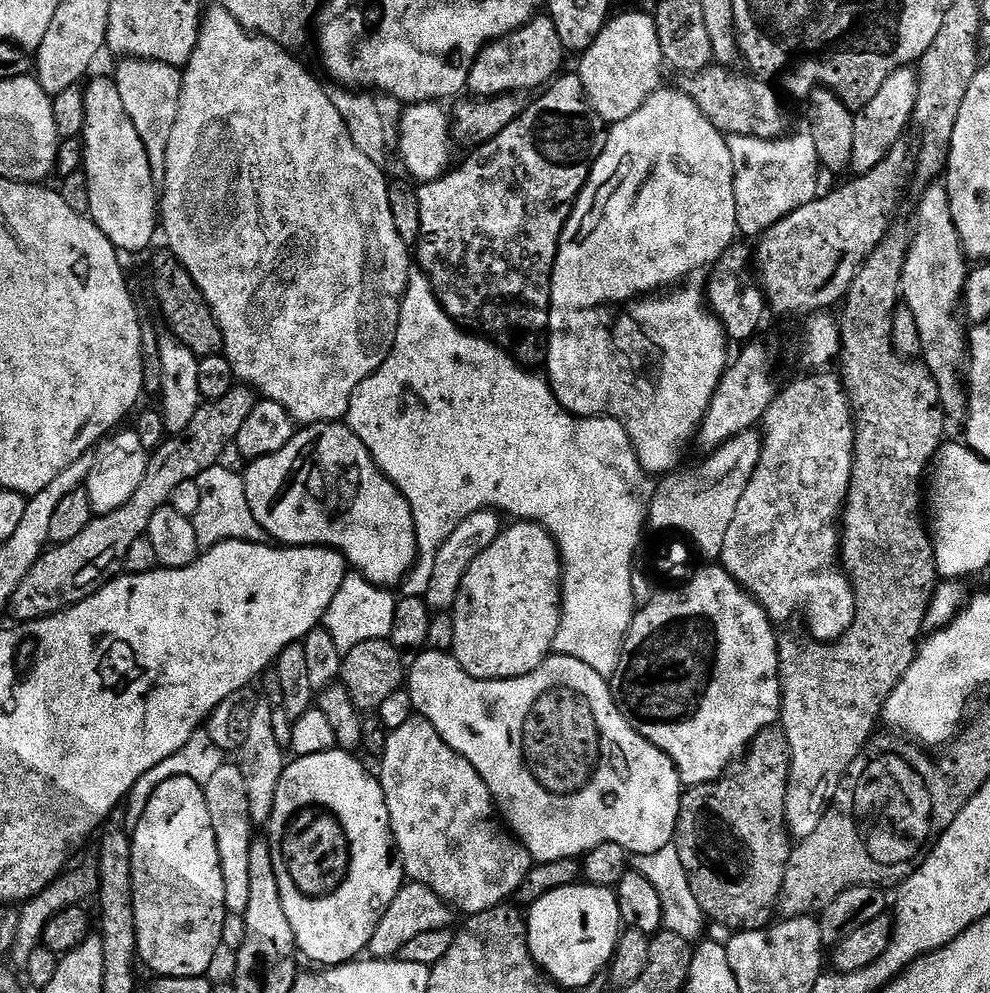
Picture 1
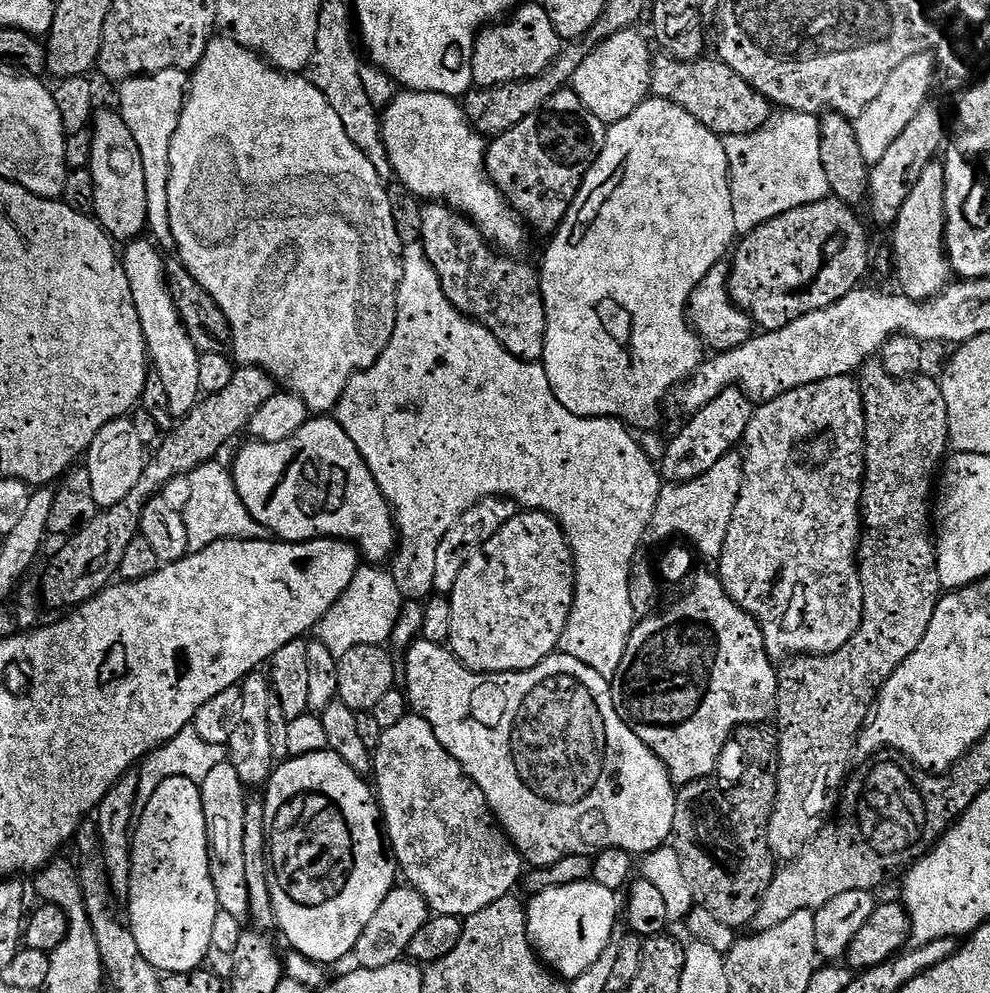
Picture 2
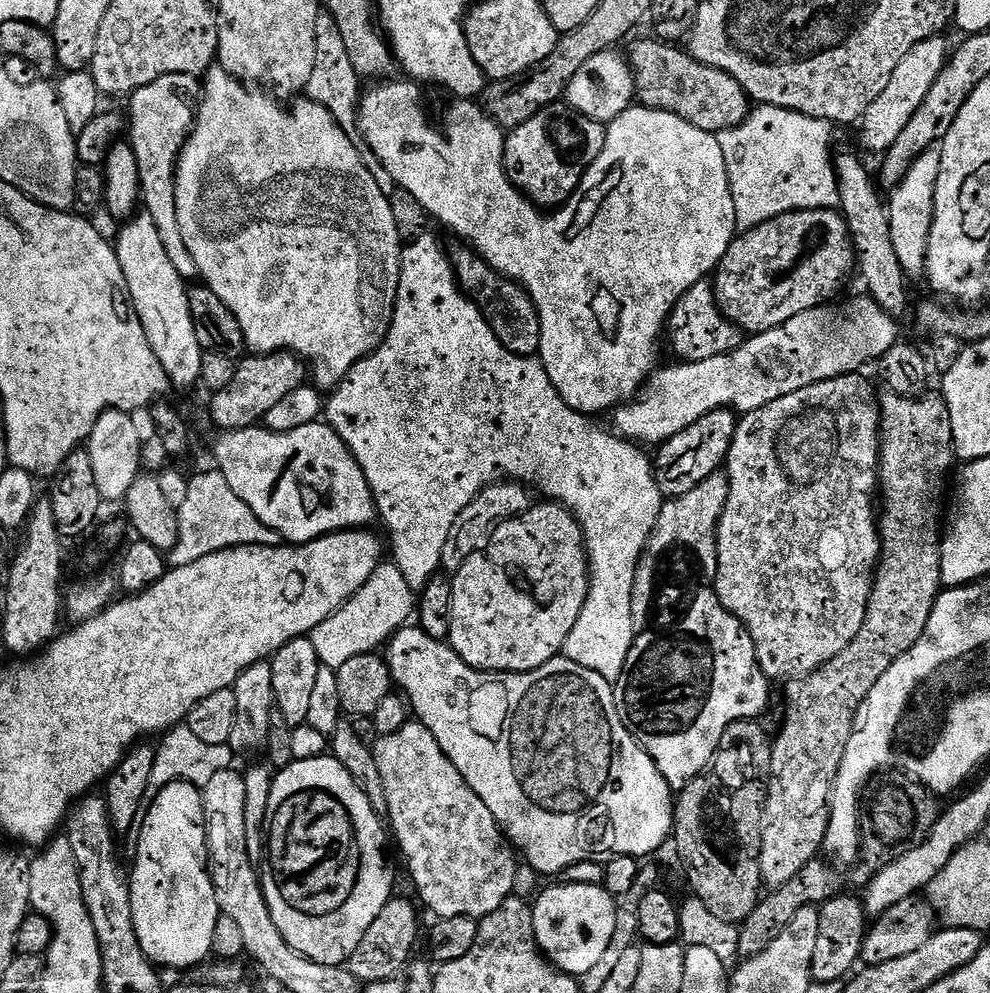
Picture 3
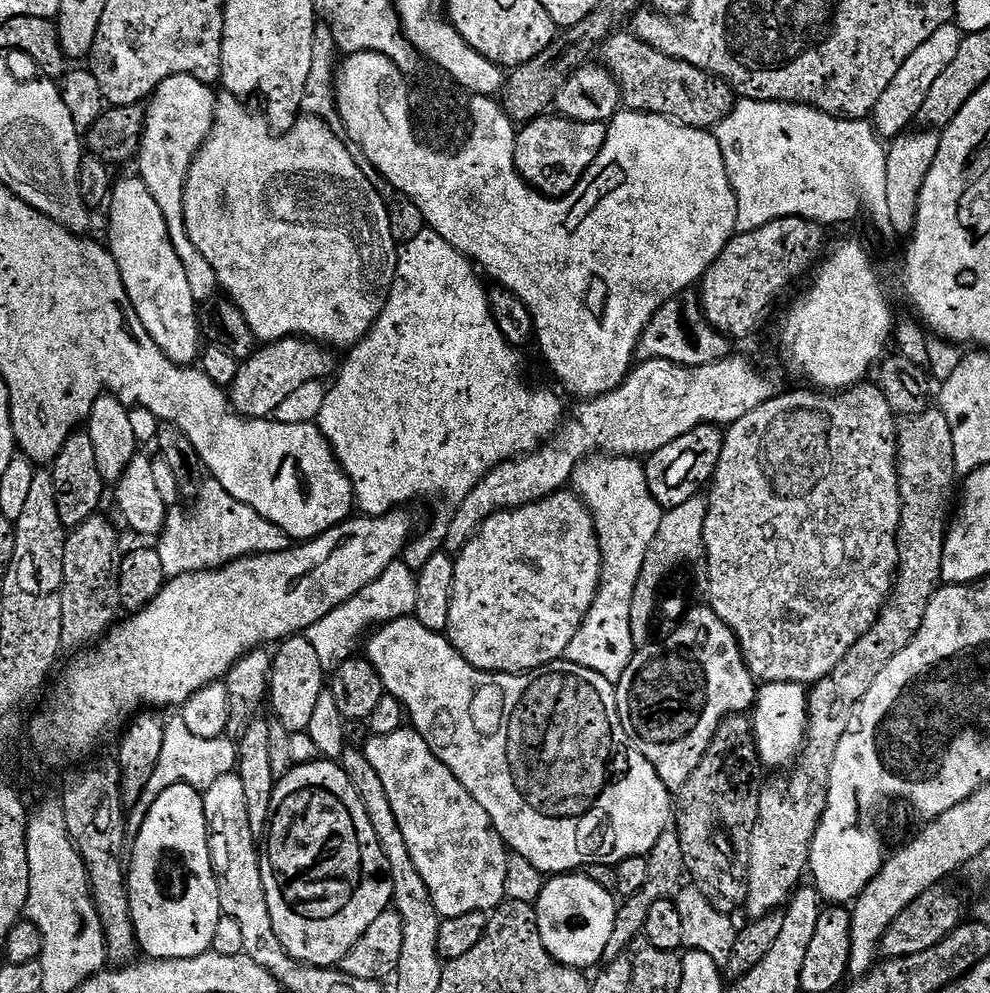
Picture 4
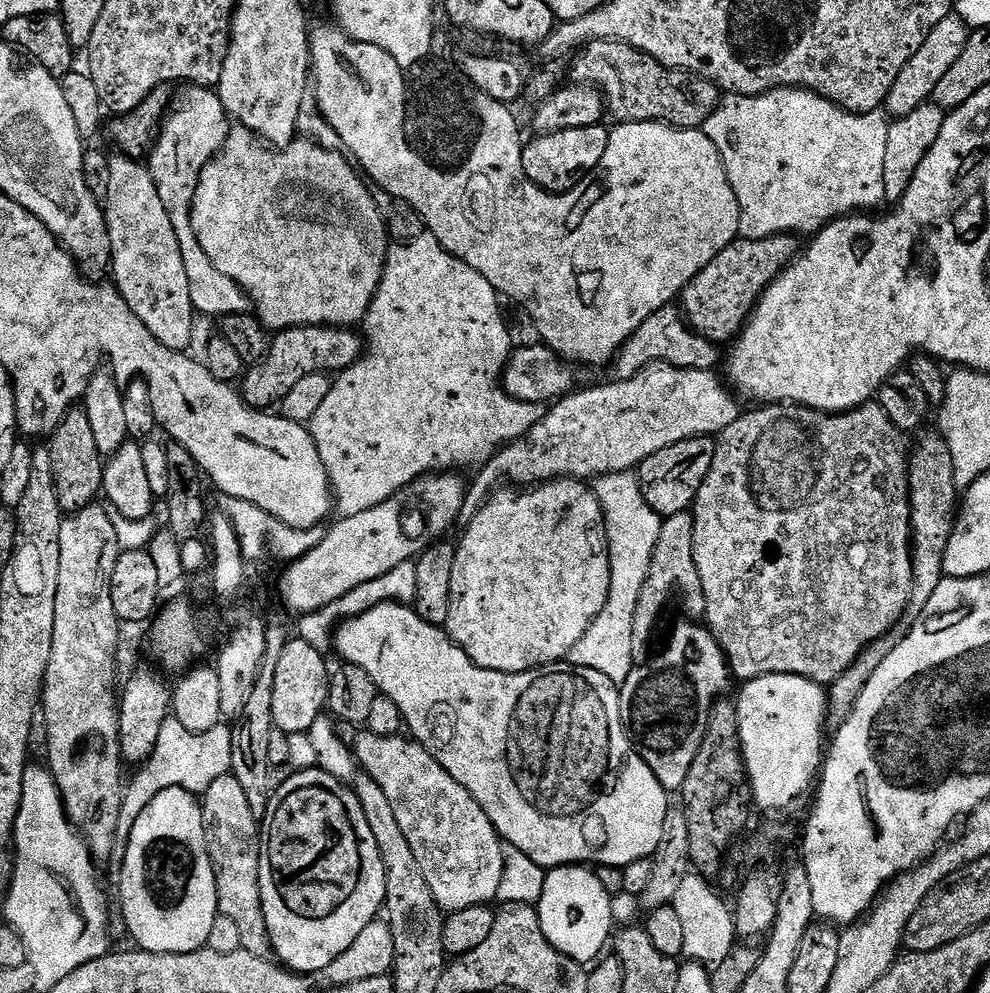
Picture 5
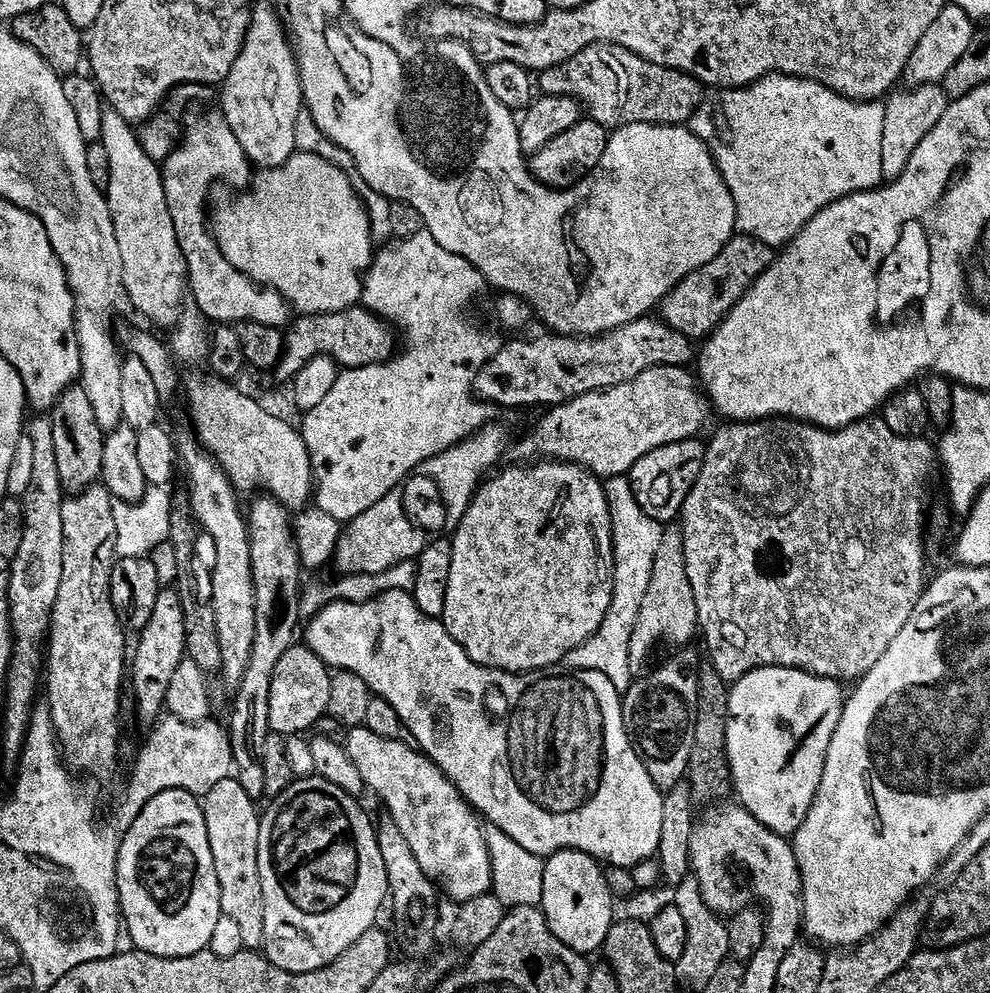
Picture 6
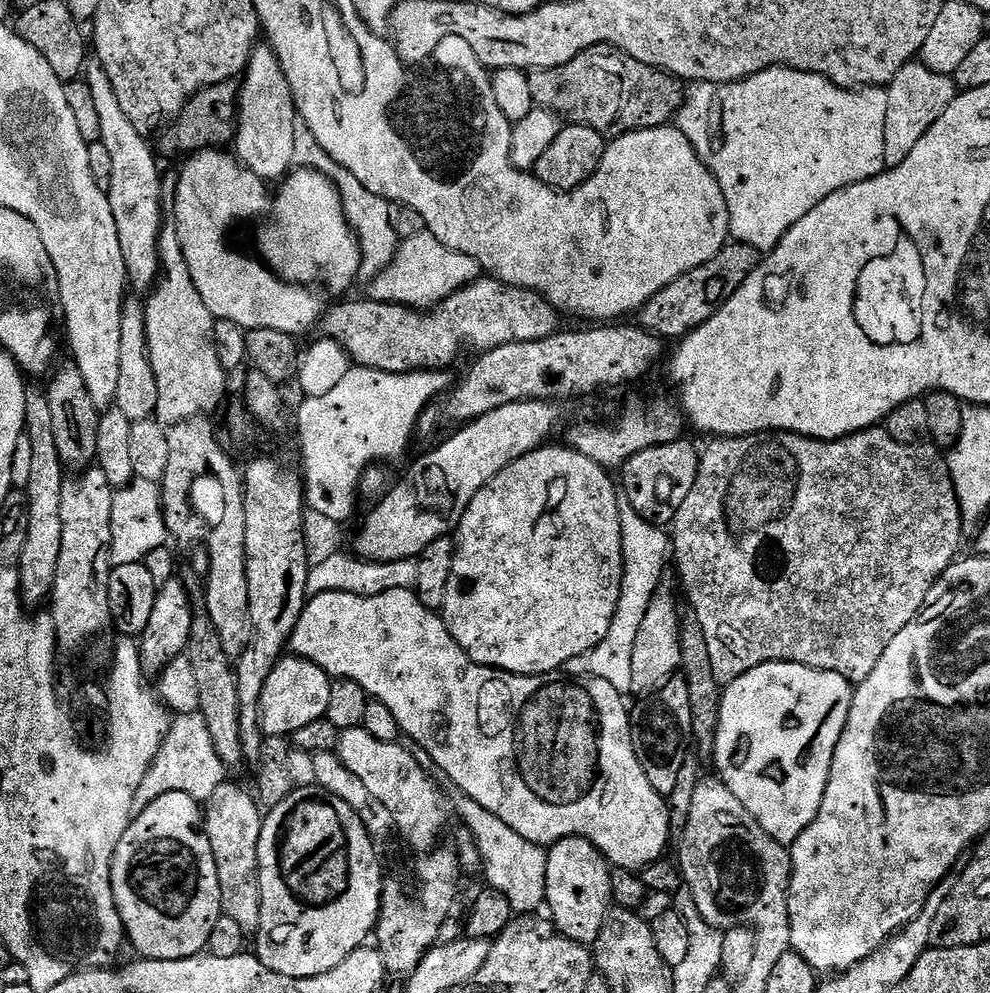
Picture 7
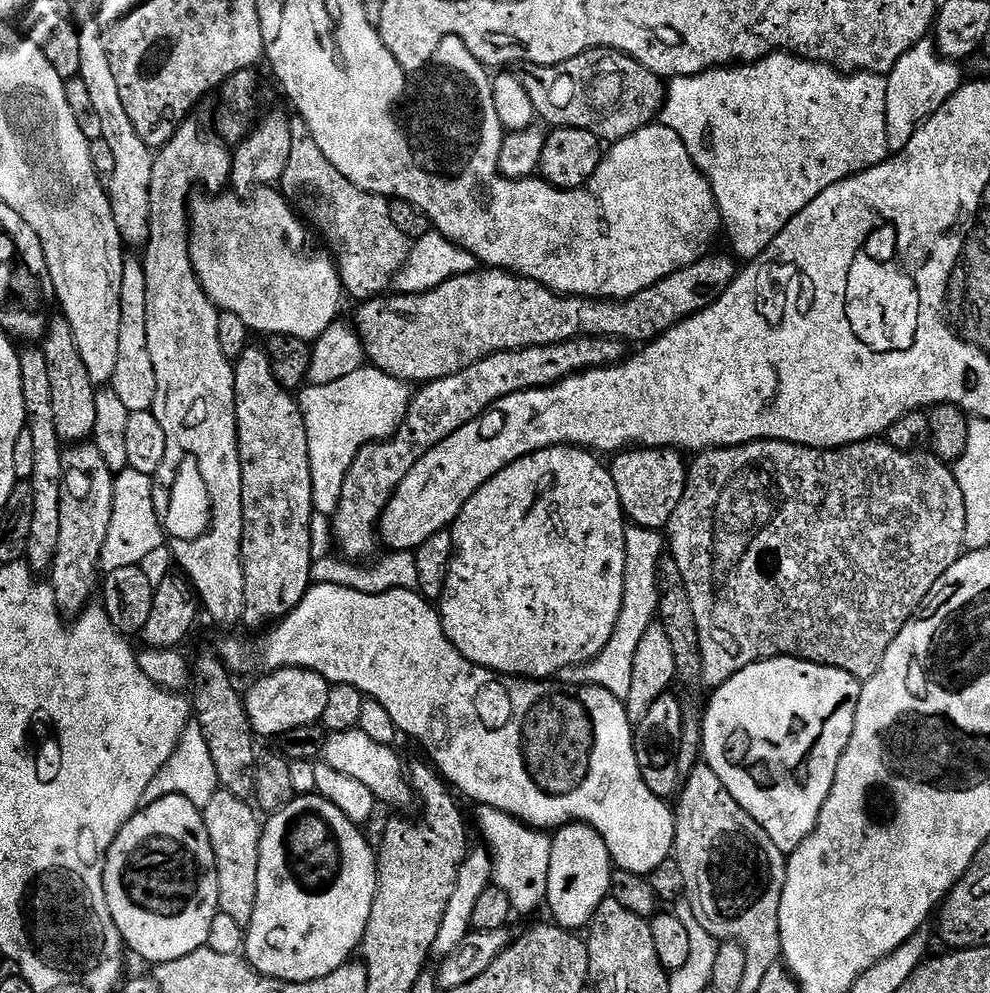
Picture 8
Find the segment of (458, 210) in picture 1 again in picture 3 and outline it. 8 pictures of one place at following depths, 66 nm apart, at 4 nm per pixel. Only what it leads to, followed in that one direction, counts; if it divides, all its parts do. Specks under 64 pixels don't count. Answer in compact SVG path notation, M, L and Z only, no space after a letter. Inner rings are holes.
M567 103L543 108L530 122L511 129L504 137L504 169L510 182L533 204L552 210L576 193L586 170L602 154L605 125L578 114ZM467 246L451 249L452 268L456 271L456 283L468 299L473 300L484 315L484 321L494 330L498 342L515 356L536 356L540 351L540 319L538 310L530 298L528 289L493 272L480 255Z

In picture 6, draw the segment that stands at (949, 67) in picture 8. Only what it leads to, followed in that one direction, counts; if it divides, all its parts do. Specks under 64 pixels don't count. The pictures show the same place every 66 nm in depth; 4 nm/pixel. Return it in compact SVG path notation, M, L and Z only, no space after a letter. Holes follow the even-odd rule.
M921 84L905 89L905 92L893 91L884 104L886 126L882 126L882 174L888 182L897 180L904 173L914 150L918 150L922 138L942 122L942 114L946 114L950 103L940 84Z

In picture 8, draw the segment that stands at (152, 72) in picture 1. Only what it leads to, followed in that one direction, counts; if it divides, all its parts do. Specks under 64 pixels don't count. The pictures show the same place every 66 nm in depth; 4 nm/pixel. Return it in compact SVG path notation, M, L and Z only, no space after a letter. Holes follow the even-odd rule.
M272 186L257 188L250 202L235 194L200 195L204 196L193 195L188 206L190 262L202 290L220 312L234 314L253 333L293 336L309 342L337 323L342 297L337 261L308 248L308 228L288 205L287 195Z

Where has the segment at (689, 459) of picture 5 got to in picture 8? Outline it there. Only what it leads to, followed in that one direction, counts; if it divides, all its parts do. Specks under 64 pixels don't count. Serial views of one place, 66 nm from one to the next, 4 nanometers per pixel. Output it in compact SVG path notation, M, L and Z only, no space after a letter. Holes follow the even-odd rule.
M630 448L611 459L609 472L618 490L620 505L635 527L656 531L667 527L686 490L689 465L683 459L679 451L665 448Z

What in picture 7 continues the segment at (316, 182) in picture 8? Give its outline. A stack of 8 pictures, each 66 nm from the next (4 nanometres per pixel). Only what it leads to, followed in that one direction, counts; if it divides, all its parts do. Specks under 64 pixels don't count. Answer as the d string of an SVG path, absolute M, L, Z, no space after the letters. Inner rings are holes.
M299 118L294 122L294 161L301 168L312 168L315 172L322 173L340 191L344 213L360 244L359 279L364 282L371 281L377 272L381 272L390 263L389 254L400 246L400 236L394 234L394 226L390 226L389 201L378 194L370 194L370 190L366 190L366 186L362 186L362 182L358 182L358 178L354 178L350 170L346 170L346 166L334 162L334 158L330 158L330 154L326 154L326 150L318 146L314 134L310 134L310 126L306 126L306 122Z

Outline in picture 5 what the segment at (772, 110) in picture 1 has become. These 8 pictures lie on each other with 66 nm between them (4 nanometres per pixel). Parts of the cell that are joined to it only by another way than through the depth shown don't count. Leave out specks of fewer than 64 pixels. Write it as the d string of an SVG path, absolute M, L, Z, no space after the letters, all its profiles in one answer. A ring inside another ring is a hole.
M590 40L582 48L579 49L578 55L580 57L576 60L576 65L570 68L570 76L575 83L591 84L592 87L597 88L599 92L604 95L604 106L609 117L613 116L613 121L627 122L629 124L637 124L638 122L646 122L647 120L659 122L661 124L671 124L674 128L698 128L703 129L704 123L710 118L710 114L716 112L716 107L720 105L722 93L716 85L711 84L706 78L702 78L693 72L686 72L683 68L671 68L662 62L658 62L654 58L650 58L650 54L646 54L642 50L638 50L629 44L623 44L620 40Z

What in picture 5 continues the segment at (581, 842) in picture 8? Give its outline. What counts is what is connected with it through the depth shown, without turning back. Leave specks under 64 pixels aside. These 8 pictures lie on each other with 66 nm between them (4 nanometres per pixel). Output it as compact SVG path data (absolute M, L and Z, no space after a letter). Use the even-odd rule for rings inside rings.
M567 864L553 868L545 875L542 898L538 905L542 932L546 934L550 946L571 960L577 960L585 966L591 965L601 959L607 944L609 947L614 932L612 902L613 897L603 888L591 867Z

